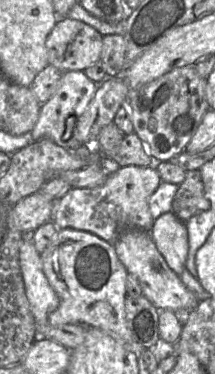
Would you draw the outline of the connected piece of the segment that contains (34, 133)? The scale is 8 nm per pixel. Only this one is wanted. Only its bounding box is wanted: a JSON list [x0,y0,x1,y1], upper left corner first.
[29,71,98,151]

